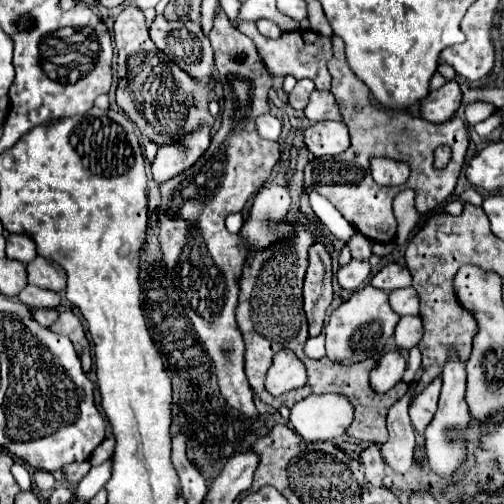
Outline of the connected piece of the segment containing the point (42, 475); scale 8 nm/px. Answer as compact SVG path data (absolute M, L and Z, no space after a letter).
M36 471L36 473L34 473L34 483L36 483L36 487L38 487L40 491L50 491L50 489L54 487L56 479L54 479L52 473L48 473L48 471Z

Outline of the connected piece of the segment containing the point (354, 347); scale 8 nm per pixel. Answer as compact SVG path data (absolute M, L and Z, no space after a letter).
M366 285L330 313L330 321L324 329L326 357L344 365L364 361L368 357L378 359L386 347L386 341L394 335L394 327L398 321L400 315L392 313L392 307L388 305L388 293Z

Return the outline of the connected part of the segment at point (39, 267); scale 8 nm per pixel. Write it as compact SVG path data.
M40 255L26 265L26 271L28 271L28 283L36 287L50 289L50 291L62 291L66 287L64 269Z

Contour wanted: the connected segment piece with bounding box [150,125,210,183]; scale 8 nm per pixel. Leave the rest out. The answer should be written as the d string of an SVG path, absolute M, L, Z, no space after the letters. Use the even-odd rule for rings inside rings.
M200 125L200 129L194 129L188 133L188 137L182 137L174 145L162 145L150 165L152 175L156 183L164 183L172 179L174 175L182 173L190 165L196 163L196 159L208 149L210 145L210 127Z

